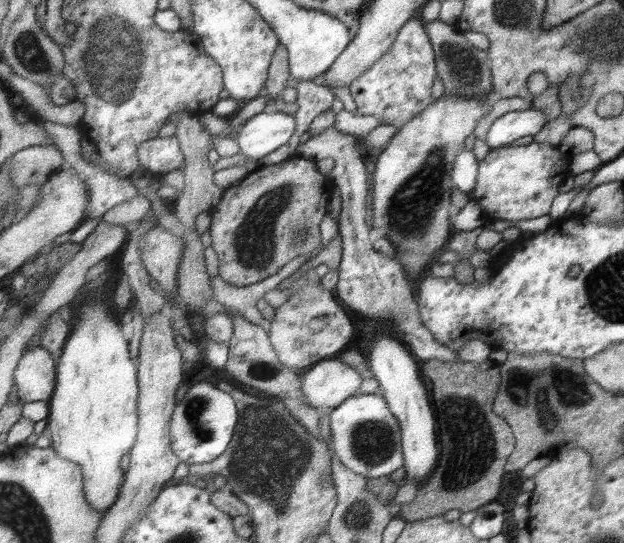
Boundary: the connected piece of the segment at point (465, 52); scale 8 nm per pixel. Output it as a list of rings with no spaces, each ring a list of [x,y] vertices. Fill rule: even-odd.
[[[434,20],[426,24],[426,28],[428,38],[432,38],[432,48],[436,48],[436,74],[444,86],[444,98],[476,98],[486,104],[488,94],[494,90],[488,52],[482,52],[464,40],[464,34],[458,32],[454,24]]]

